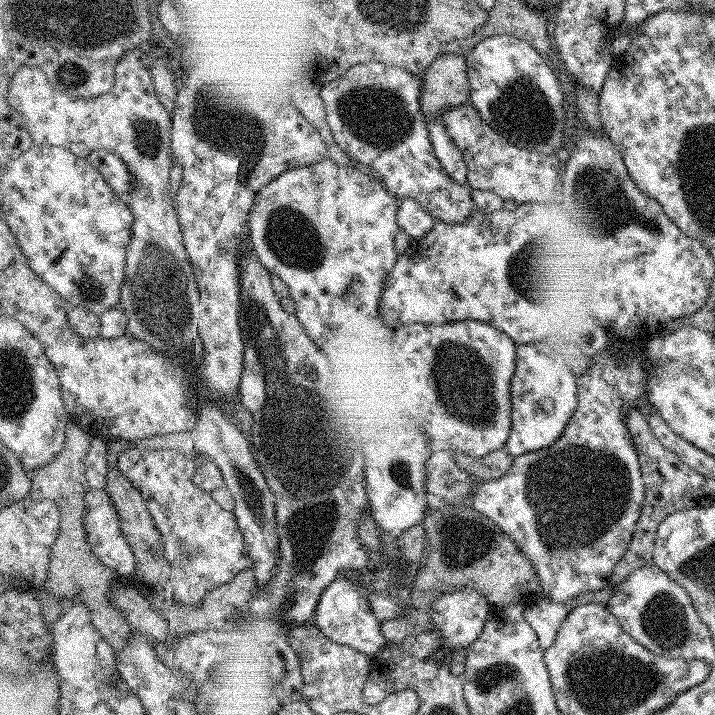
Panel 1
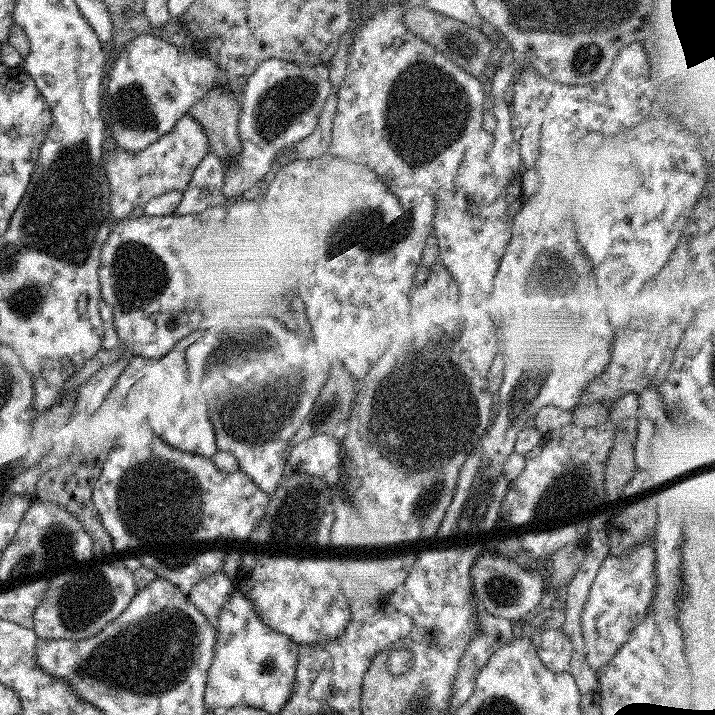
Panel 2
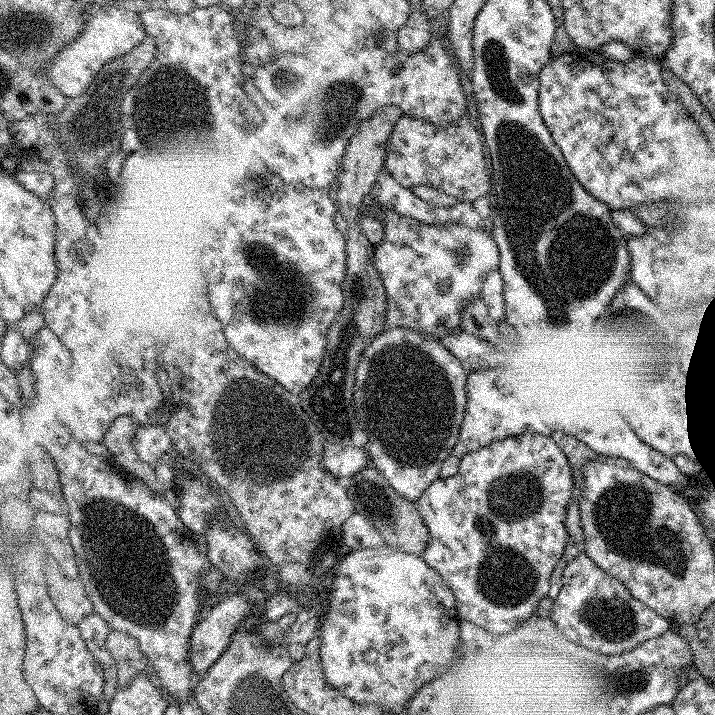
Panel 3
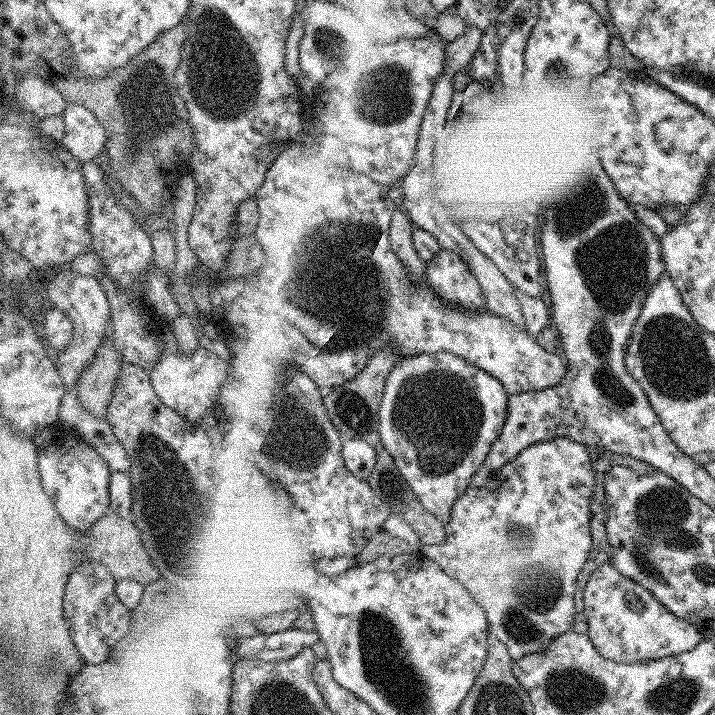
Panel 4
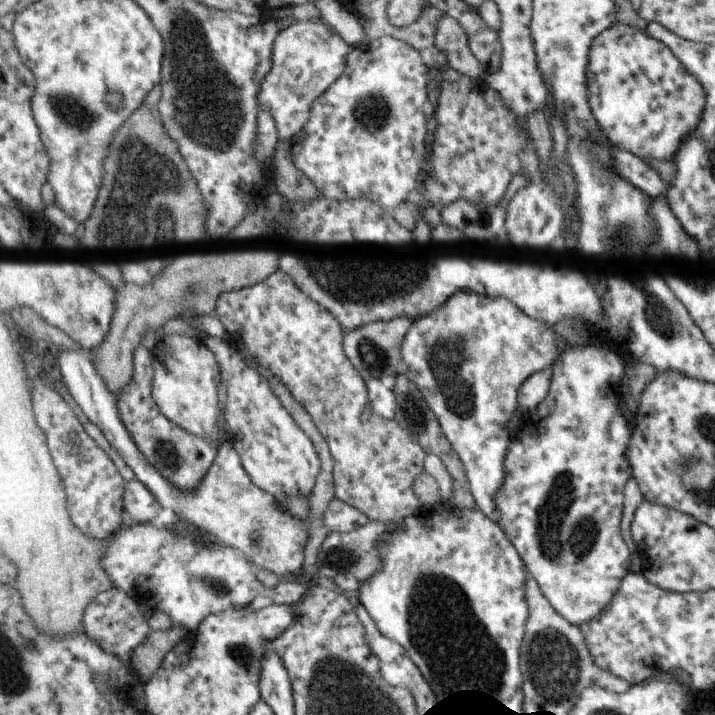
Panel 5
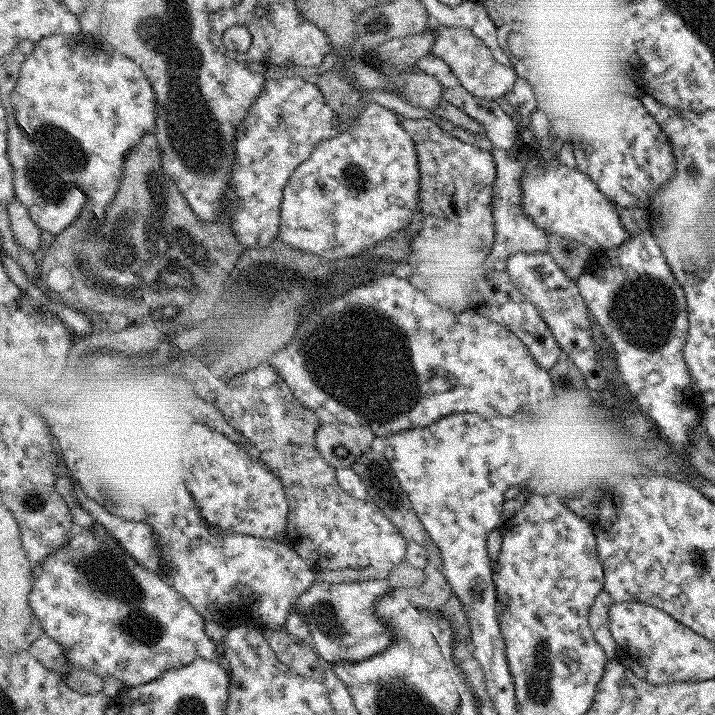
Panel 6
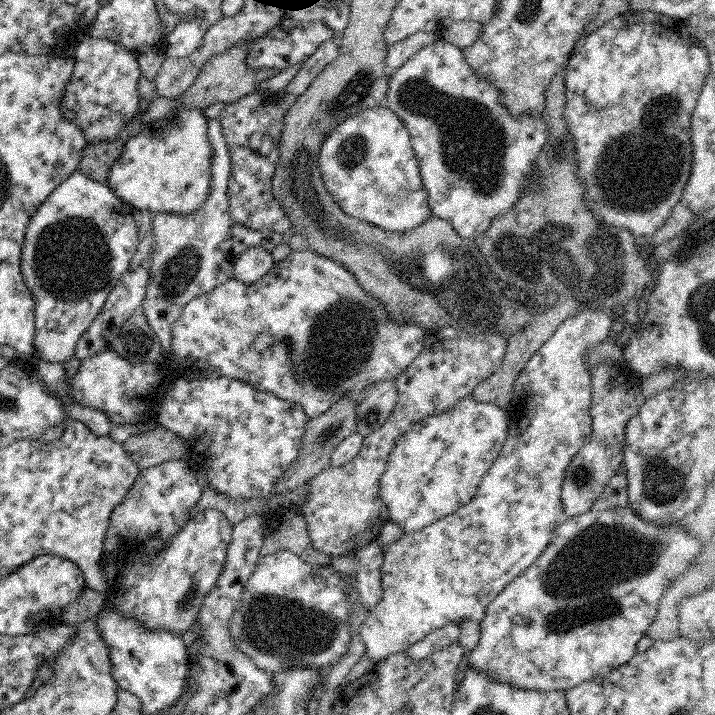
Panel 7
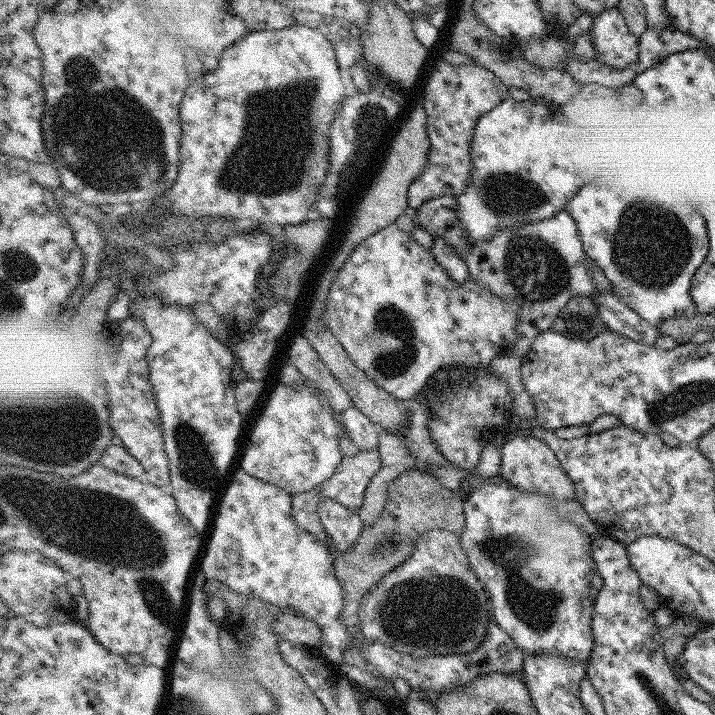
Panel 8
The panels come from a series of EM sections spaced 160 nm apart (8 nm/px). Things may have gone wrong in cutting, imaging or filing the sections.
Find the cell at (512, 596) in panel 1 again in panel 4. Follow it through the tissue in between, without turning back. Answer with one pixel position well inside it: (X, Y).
(386, 479)

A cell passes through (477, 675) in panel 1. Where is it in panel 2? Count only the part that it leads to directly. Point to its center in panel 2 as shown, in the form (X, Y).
(249, 665)

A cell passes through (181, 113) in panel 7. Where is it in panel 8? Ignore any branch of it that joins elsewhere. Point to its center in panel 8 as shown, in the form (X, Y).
(528, 158)

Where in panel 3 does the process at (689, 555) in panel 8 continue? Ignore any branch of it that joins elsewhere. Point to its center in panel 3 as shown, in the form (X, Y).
(593, 610)

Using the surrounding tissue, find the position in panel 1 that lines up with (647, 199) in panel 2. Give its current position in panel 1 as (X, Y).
(49, 222)

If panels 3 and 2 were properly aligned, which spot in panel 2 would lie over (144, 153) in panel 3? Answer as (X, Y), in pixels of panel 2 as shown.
(459, 137)

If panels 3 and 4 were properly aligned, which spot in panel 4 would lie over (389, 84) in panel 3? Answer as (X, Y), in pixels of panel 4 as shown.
(450, 62)

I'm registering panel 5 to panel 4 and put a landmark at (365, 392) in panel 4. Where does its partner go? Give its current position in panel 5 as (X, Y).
(393, 330)

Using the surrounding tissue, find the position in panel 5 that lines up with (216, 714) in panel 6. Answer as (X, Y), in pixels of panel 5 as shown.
(267, 666)

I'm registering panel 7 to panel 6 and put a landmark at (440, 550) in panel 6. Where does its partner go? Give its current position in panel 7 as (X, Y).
(260, 513)

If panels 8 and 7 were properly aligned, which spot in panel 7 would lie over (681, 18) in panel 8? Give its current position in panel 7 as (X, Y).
(44, 29)

